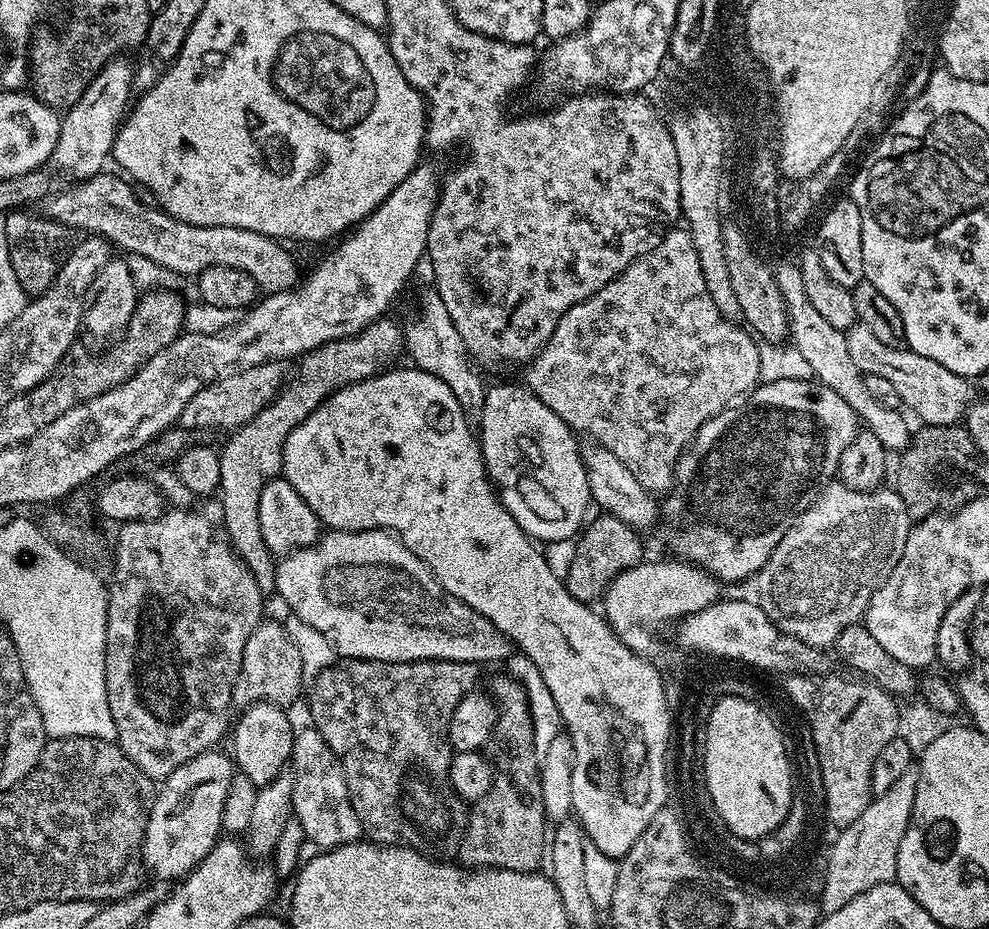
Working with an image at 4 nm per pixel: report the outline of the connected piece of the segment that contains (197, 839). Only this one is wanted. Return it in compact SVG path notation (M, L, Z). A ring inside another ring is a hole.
M220 750L203 752L190 762L178 766L174 774L170 774L159 785L156 801L150 810L150 818L144 835L144 845L140 851L140 858L144 862L145 869L152 872L160 880L179 881L181 878L194 871L206 858L206 854L212 852L212 847L221 839L224 823L222 822L222 810L226 806L226 796L230 794L232 777L234 775L234 761L231 755L220 753Z

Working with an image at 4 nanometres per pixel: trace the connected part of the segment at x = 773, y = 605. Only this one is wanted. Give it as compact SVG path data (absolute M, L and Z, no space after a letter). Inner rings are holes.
M839 482L829 484L820 493L817 500L792 523L790 530L786 530L786 534L782 534L782 542L778 542L778 546L774 546L774 554L770 554L770 558L766 558L766 566L762 566L756 573L754 577L754 585L756 584L755 603L760 605L763 612L770 618L770 622L774 622L784 635L793 636L795 640L808 645L812 650L817 650L816 648L831 649L835 645L838 634L842 634L842 630L846 630L846 626L863 621L864 611L868 608L870 598L874 598L874 594L883 586L886 578L890 578L894 566L898 566L898 558L902 558L902 550L906 550L906 538L912 530L913 523L912 517L908 514L906 502L902 502L900 495L891 487L881 486L870 492L859 492Z

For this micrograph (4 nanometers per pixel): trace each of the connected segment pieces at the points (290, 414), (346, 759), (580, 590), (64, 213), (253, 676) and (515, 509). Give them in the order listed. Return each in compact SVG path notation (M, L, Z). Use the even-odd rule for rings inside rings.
M383 319L373 322L357 336L347 336L334 342L326 342L313 352L306 352L299 357L300 369L296 380L289 379L261 412L254 414L250 422L235 429L232 436L218 452L220 462L220 487L218 499L224 507L224 525L230 534L234 550L244 561L244 565L254 574L261 592L268 594L276 587L277 557L266 546L262 538L262 525L258 522L258 500L269 480L277 479L284 466L284 447L288 435L294 431L322 402L326 402L338 390L367 376L379 376L381 372L391 369L394 361L384 356L384 323ZM368 356L372 365L368 368Z
M347 658L337 659L335 664L329 666L328 669L322 670L317 674L316 678L311 681L312 693L308 696L308 708L312 711L311 727L318 730L318 734L322 734L322 738L326 738L326 746L330 746L330 750L334 750L334 754L342 762L342 770L346 774L346 786L348 787L348 799L351 800L354 810L360 819L361 829L366 830L366 836L373 844L400 844L403 848L416 848L418 851L425 853L433 858L444 858L449 854L455 853L460 847L460 840L464 836L464 832L468 829L469 805L461 798L458 793L452 789L452 783L448 775L450 774L450 766L452 765L453 750L452 743L448 741L448 727L450 726L450 718L454 714L454 710L458 710L458 702L462 702L466 698L468 692L473 691L477 687L476 679L480 676L481 669L477 665L470 662L454 662L453 660L415 660L414 662L382 662L381 660L349 660Z
M602 514L598 522L590 522L579 533L574 550L574 563L570 566L570 574L566 574L564 579L569 594L578 598L578 602L587 605L599 601L610 582L618 578L618 574L638 566L645 559L646 553L640 536L637 529L607 514Z
M105 170L99 176L81 180L66 192L53 191L39 202L39 215L69 230L77 228L80 234L106 238L124 251L121 253L150 258L169 274L196 278L210 266L234 266L246 270L261 293L287 292L297 287L296 260L276 237L234 226L187 224L159 206L143 204L136 197L137 189L123 175L111 176L110 172Z
M265 618L250 634L246 641L246 650L242 650L242 666L238 670L238 678L232 691L232 708L243 710L251 704L275 702L281 706L289 706L300 696L300 687L306 684L302 670L301 655L297 647L290 642L290 636L279 619Z
M520 382L496 384L493 388L491 385L484 393L484 405L480 411L478 423L480 423L480 428L478 424L478 439L480 453L484 455L484 468L488 471L488 479L492 481L500 500L504 503L504 509L514 518L514 522L518 522L518 526L522 526L524 533L536 542L573 539L585 527L582 522L582 514L586 514L586 506L592 503L592 495L590 494L590 482L586 476L586 466L580 457L581 445L576 444L578 438L572 431L572 427L566 422L562 422L562 418L558 418L558 414L554 414L554 410L550 410L550 406L546 406L546 402L539 400L530 389Z

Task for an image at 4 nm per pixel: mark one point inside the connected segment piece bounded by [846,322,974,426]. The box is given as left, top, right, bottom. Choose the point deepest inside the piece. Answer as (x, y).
(938, 396)

